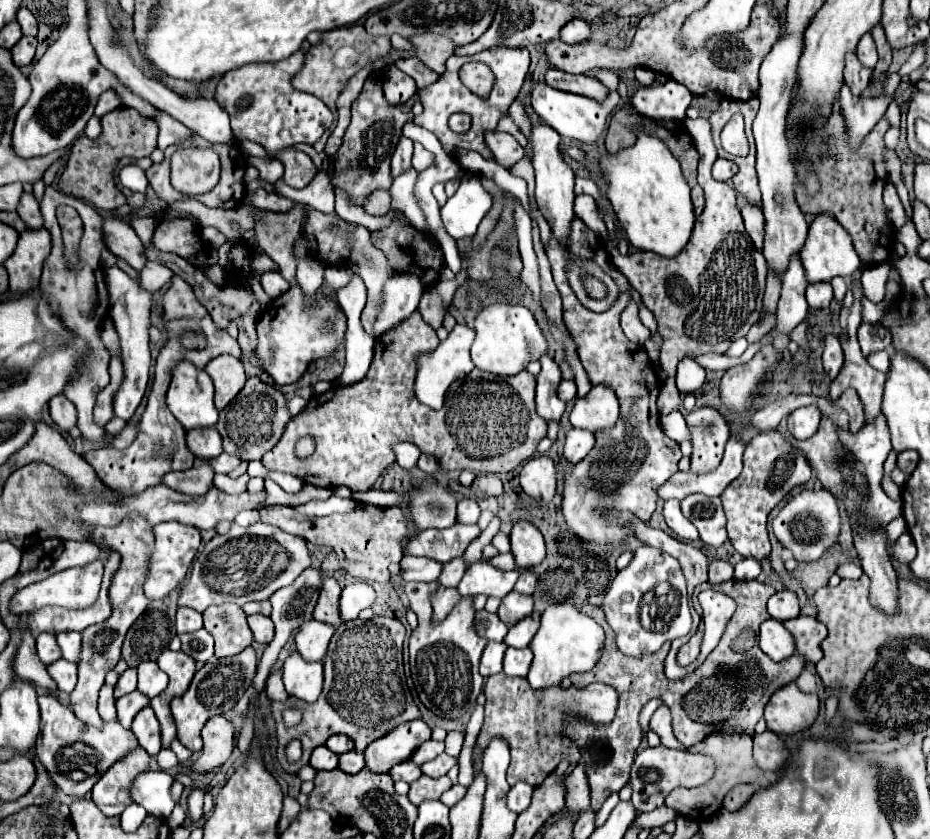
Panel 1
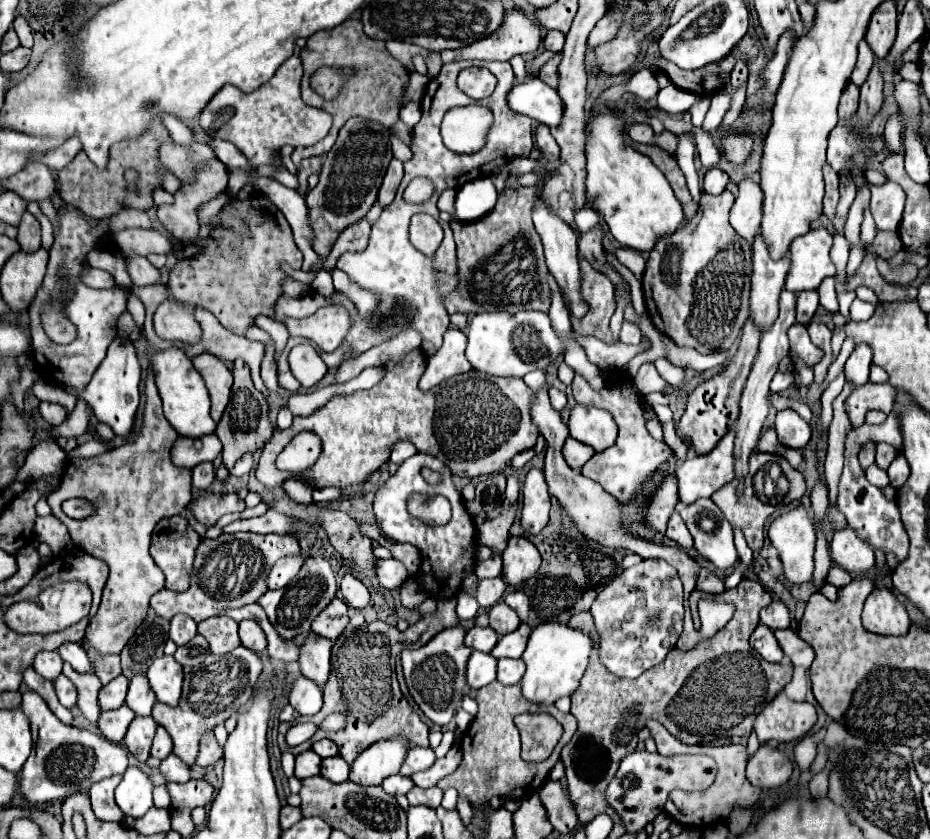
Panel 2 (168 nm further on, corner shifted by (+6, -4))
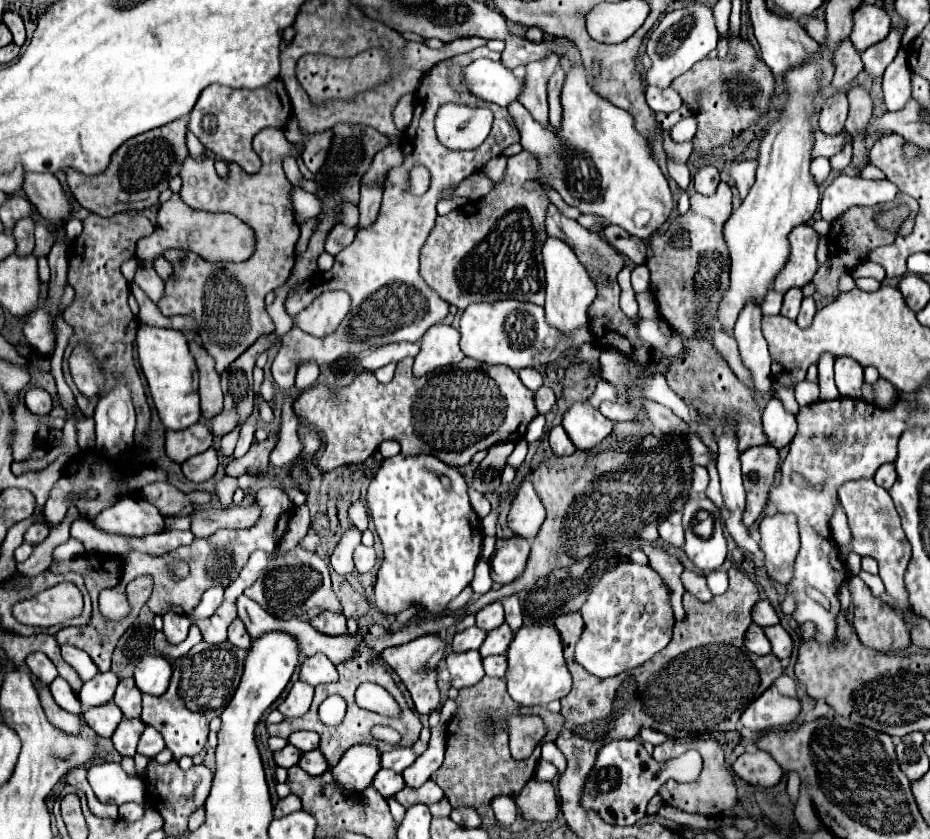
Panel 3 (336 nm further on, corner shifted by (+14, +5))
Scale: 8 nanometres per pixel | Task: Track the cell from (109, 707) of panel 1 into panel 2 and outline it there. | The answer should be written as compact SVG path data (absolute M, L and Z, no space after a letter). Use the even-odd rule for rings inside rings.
M64 663L64 675L76 685L78 689L78 709L84 713L84 717L92 723L98 721L100 717L100 705L96 703L98 699L98 691L102 687L100 679L92 673L92 675L82 675L78 671L74 671L70 667L70 663Z

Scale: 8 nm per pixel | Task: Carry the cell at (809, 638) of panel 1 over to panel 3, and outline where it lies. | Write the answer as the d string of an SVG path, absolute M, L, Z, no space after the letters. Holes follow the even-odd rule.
M780 624L768 626L768 628L764 628L764 632L766 632L768 640L772 642L772 654L778 656L778 658L790 658L792 648L794 648L790 634Z

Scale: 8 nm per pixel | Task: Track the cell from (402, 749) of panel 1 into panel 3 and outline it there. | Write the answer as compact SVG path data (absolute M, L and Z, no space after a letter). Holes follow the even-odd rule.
M360 744L344 752L340 762L332 768L336 784L348 790L364 790L380 770L380 752L376 746Z

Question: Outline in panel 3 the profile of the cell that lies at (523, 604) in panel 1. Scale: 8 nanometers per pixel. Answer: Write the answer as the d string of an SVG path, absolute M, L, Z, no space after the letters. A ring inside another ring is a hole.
M492 602L484 608L480 608L476 614L476 626L486 632L490 632L502 624L504 624L504 608L500 602Z

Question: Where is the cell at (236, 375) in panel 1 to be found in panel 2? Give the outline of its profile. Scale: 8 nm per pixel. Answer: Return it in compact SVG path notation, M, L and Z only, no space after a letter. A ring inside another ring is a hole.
M202 353L192 359L198 373L204 377L206 387L212 399L212 419L220 421L228 401L230 401L230 387L232 387L232 373L226 363L210 353Z

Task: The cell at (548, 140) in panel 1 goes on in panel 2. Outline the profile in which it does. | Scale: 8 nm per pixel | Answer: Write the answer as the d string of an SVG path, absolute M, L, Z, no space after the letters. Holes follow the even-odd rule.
M538 199L536 207L534 207L534 213L532 213L532 219L534 219L534 227L536 231L540 233L542 237L542 243L544 243L544 255L546 255L546 263L548 263L548 269L552 273L552 277L556 279L560 291L562 291L562 297L566 299L566 307L570 311L572 317L576 319L582 319L586 313L588 313L588 303L582 299L580 295L580 285L582 285L582 271L580 271L580 263L578 263L578 235L568 229L568 225L564 225L564 221L556 215L550 213L550 209L546 207L544 199Z

